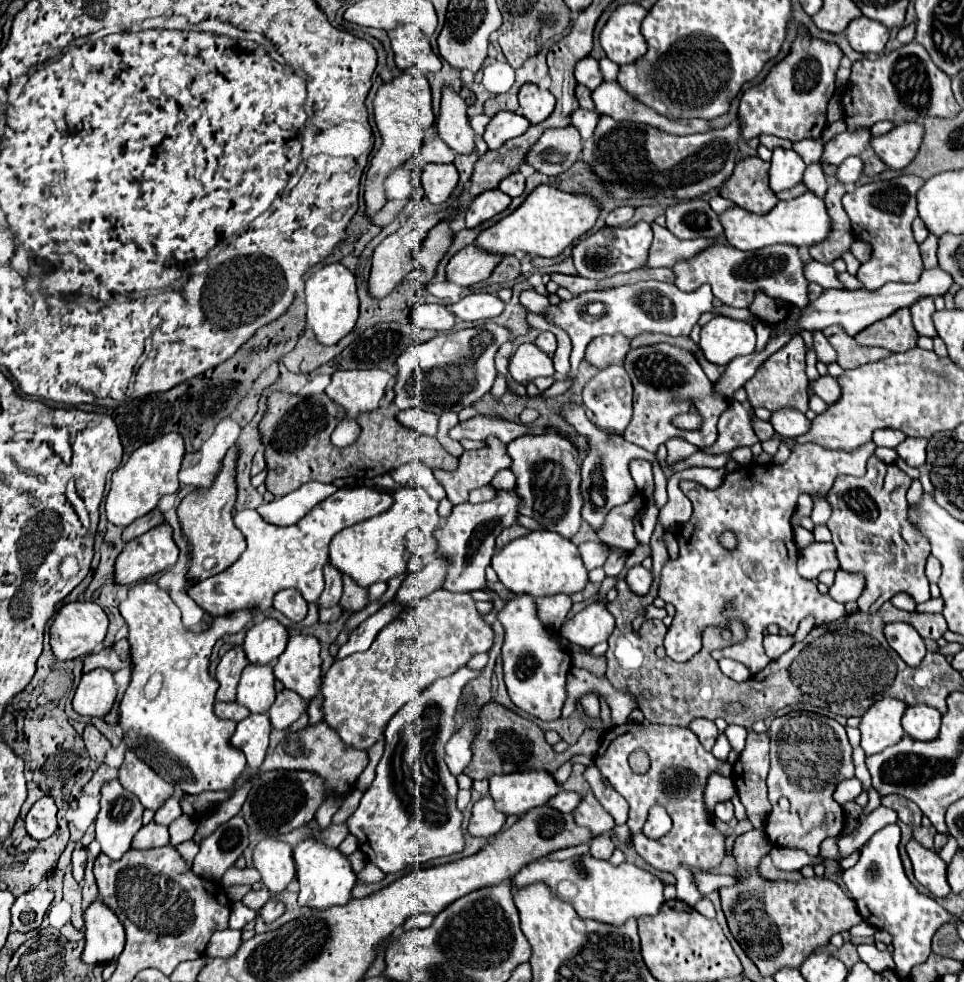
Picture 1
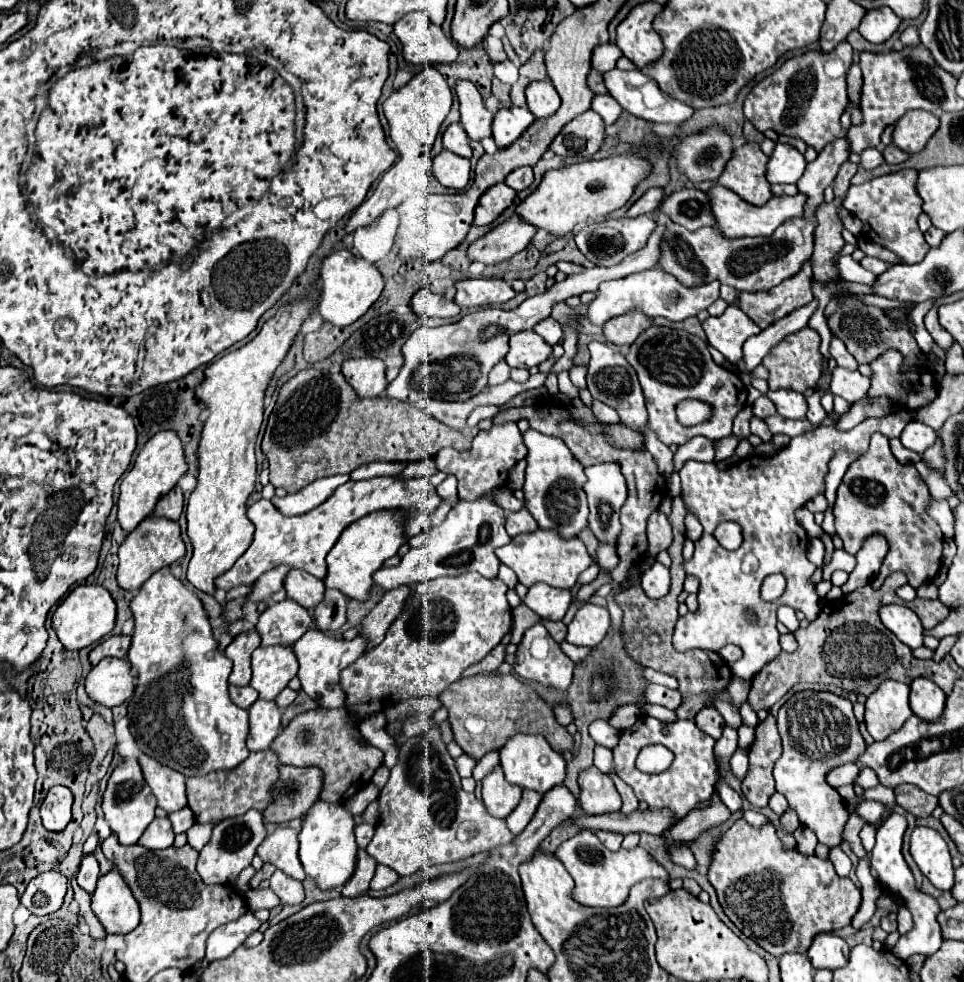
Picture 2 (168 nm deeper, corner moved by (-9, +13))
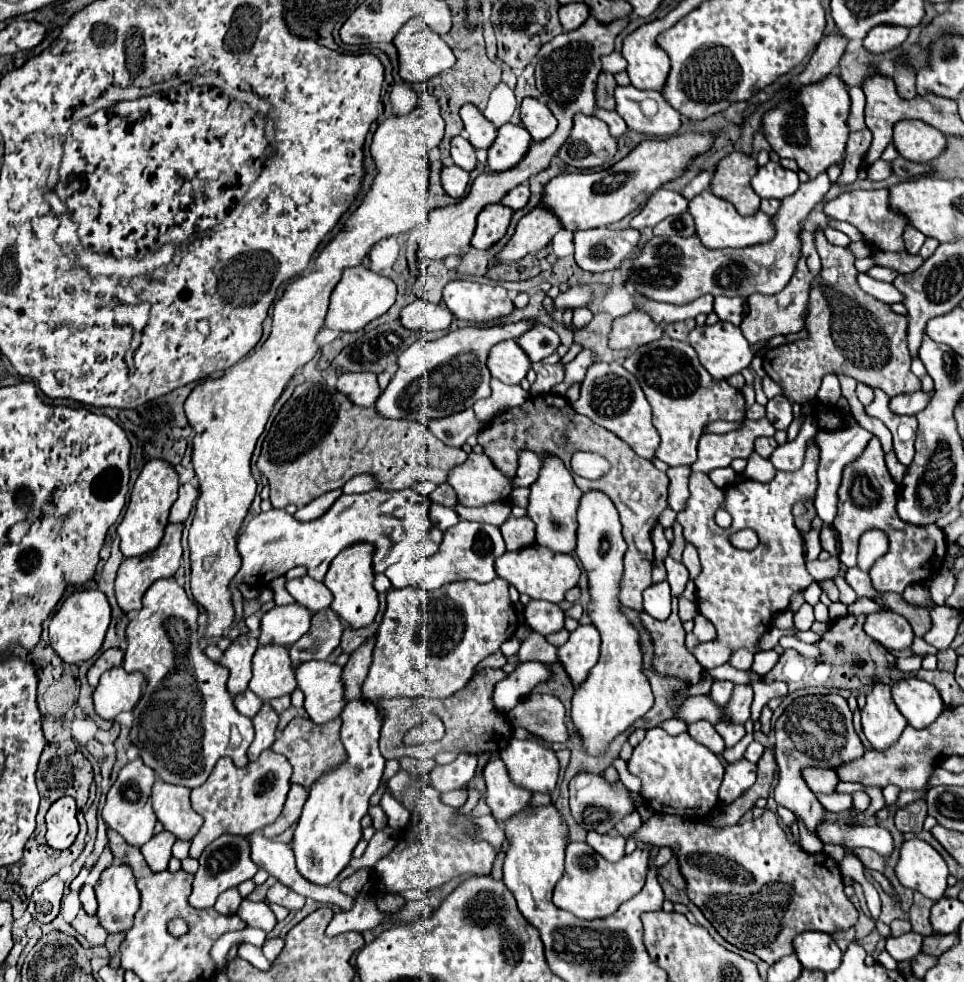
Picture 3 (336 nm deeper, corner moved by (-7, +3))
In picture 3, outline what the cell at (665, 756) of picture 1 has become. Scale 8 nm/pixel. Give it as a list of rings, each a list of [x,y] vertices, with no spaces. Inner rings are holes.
[[[661,728],[647,730],[643,742],[639,742],[633,748],[633,754],[627,762],[627,770],[633,776],[641,778],[641,796],[657,814],[679,814],[687,818],[703,818],[705,812],[711,812],[717,806],[717,790],[723,782],[723,772],[725,772],[719,758],[705,746],[697,744],[687,732],[679,736],[669,736]]]

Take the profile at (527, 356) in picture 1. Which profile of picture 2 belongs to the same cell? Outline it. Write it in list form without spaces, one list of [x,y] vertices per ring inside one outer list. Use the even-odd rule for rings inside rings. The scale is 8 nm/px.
[[[525,330],[509,338],[509,352],[505,356],[505,362],[511,368],[533,368],[549,356],[551,346],[545,344],[545,340],[539,338],[539,334],[535,334],[533,330]]]

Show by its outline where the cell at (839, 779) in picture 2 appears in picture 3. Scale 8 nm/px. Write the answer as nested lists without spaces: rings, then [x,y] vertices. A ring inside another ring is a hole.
[[[803,770],[807,786],[815,794],[833,794],[837,784],[841,782],[835,770]]]

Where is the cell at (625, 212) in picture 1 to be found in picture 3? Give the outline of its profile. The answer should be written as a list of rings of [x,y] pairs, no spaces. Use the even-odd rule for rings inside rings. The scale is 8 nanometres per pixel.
[[[659,188],[651,198],[649,202],[645,204],[645,208],[633,216],[631,220],[631,228],[653,228],[655,224],[659,224],[663,218],[667,216],[673,216],[673,214],[681,214],[687,210],[687,204],[689,200],[683,198],[681,194],[677,192],[671,192],[671,190],[665,190],[665,188]]]

